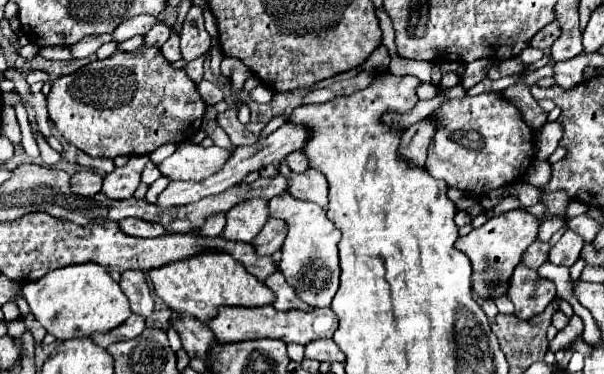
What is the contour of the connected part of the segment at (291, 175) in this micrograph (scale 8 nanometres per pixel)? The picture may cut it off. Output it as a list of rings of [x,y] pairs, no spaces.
[[[286,163],[280,165],[280,175],[288,179],[288,193],[300,201],[314,201],[320,207],[328,203],[328,183],[314,169],[306,169],[304,173],[294,173]]]

